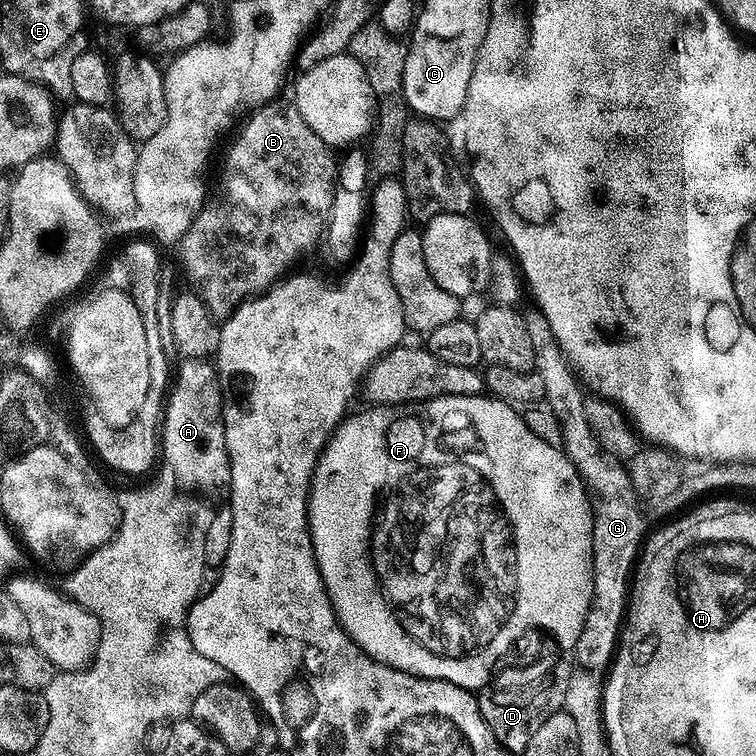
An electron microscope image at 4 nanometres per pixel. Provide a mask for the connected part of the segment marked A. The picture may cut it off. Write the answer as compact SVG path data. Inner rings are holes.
M187 358L181 359L180 373L175 373L174 383L170 388L170 395L166 400L166 411L162 416L162 456L168 459L171 475L176 477L177 485L183 486L188 490L200 490L196 488L216 488L227 485L228 482L228 451L224 449L224 397L220 387L220 377L216 370L215 363L209 362L207 359L203 360L189 360Z

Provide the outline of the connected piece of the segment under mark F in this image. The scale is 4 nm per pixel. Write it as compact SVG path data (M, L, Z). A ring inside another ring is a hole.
M488 394L439 396L427 401L423 406L416 406L408 411L400 406L368 406L365 412L360 412L357 416L355 414L349 415L333 433L332 439L328 441L327 447L321 453L320 461L316 464L316 470L312 475L312 490L308 493L308 529L312 535L316 565L322 574L324 589L328 592L332 608L335 610L336 618L343 626L344 632L355 642L361 652L374 657L379 664L397 668L399 672L409 672L412 676L421 676L431 680L445 680L458 688L479 690L487 685L491 677L488 672L488 664L494 663L496 656L500 656L500 652L504 652L504 648L508 648L509 642L516 636L520 636L520 632L530 630L532 624L544 624L544 629L547 630L553 641L556 639L562 647L570 650L575 649L575 637L582 634L584 615L588 612L588 607L592 601L592 514L594 504L590 499L588 489L584 486L583 478L576 473L576 468L569 462L568 457L561 452L561 449L555 443L553 443L554 445L547 444L538 433L531 432L528 429L527 422L515 411L519 412L511 403L503 402Z

